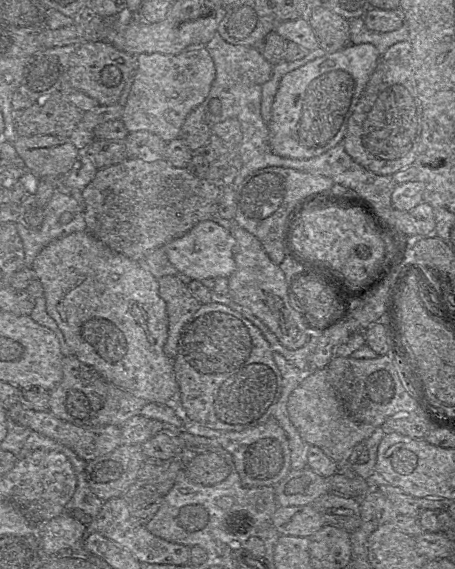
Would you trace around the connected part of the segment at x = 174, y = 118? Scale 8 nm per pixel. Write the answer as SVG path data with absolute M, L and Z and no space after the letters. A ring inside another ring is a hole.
M191 45L179 53L142 53L135 57L136 70L121 121L128 132L149 131L163 141L179 138L188 114L201 105L215 78L215 66L205 45Z

